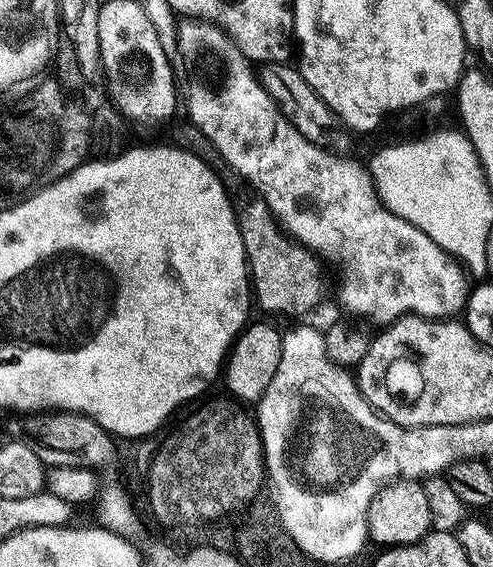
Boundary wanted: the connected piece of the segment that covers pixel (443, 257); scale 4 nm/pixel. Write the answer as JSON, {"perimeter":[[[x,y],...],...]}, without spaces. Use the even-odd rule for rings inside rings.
{"perimeter":[[[198,18],[188,19],[179,28],[179,48],[187,56],[191,56],[195,52],[195,85],[192,86],[191,97],[187,100],[187,108],[191,111],[190,123],[200,128],[202,136],[209,138],[209,142],[213,142],[215,149],[222,154],[224,162],[233,170],[240,172],[244,181],[262,196],[263,201],[270,206],[272,216],[292,240],[302,244],[320,261],[328,260],[335,268],[343,267],[343,277],[339,280],[339,304],[349,315],[360,316],[361,319],[368,320],[371,324],[379,324],[378,326],[390,326],[403,316],[451,318],[464,311],[469,295],[469,283],[467,284],[467,276],[463,273],[464,265],[451,253],[446,252],[437,242],[433,242],[433,238],[429,238],[429,234],[417,230],[417,226],[405,222],[405,218],[391,212],[383,204],[376,188],[375,179],[371,176],[370,167],[366,163],[358,164],[357,161],[350,160],[347,156],[334,156],[333,153],[323,149],[326,147],[322,143],[305,138],[299,133],[279,112],[279,107],[273,102],[273,98],[269,98],[269,94],[265,94],[265,90],[259,84],[256,69],[254,67],[251,69],[252,61],[243,55],[242,50],[227,37],[226,32],[222,32],[215,24],[208,24]]]}

